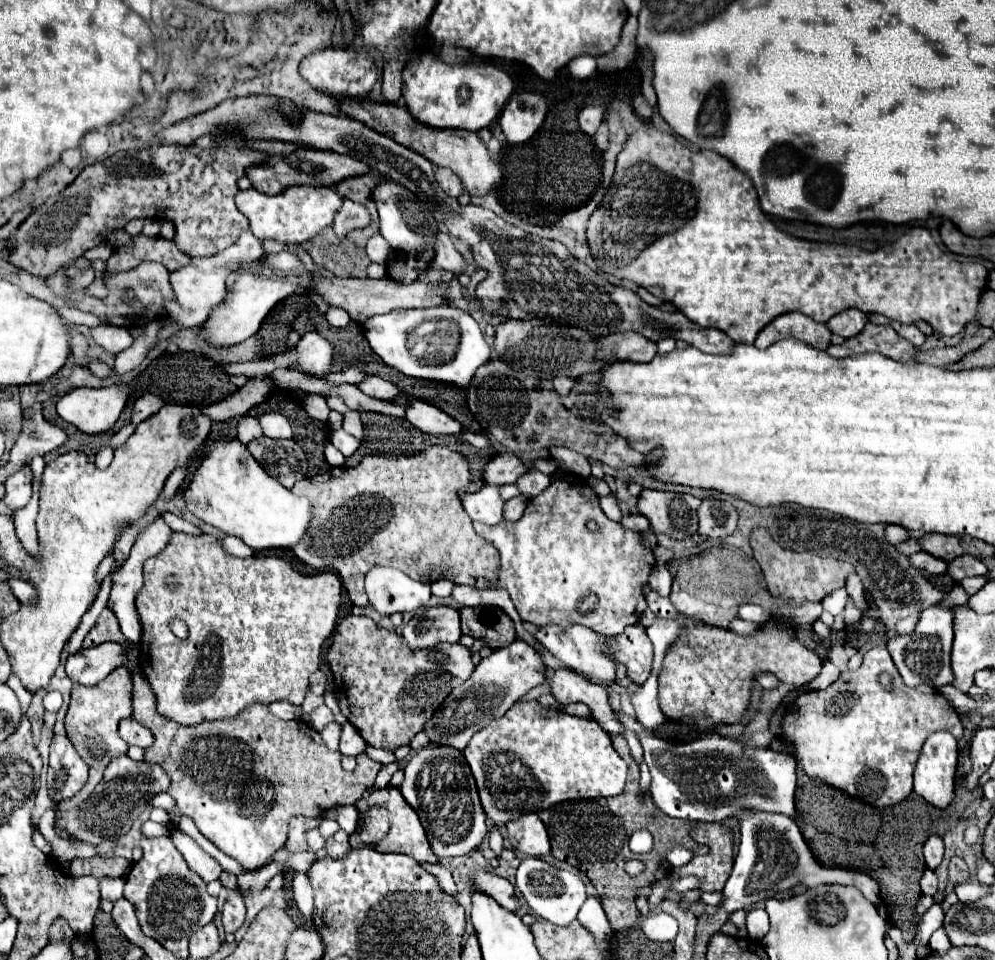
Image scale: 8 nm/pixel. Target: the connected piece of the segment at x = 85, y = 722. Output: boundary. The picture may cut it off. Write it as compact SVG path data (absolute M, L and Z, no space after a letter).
M123 667L113 671L111 675L107 675L103 681L99 681L93 687L83 687L83 685L73 687L71 703L69 703L67 717L65 717L65 729L67 729L67 737L71 739L71 743L75 745L79 755L85 761L91 761L91 781L75 797L59 803L59 807L57 807L59 813L69 811L73 807L79 807L93 793L95 785L99 785L103 781L105 767L115 757L127 753L127 743L123 743L123 739L119 737L117 727L119 727L121 719L131 717L131 689L133 689L131 673Z

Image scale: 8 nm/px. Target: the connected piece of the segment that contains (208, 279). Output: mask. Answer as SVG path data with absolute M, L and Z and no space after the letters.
M243 231L239 235L239 239L231 247L227 247L225 251L219 251L219 255L193 257L187 267L179 267L177 271L171 273L171 287L175 291L175 301L169 301L167 317L161 319L159 323L177 321L183 327L201 327L207 321L213 307L223 303L223 299L227 295L227 287L225 287L227 277L233 271L237 271L239 265L243 265L247 261L257 261L263 255L265 255L263 241L259 241L251 231Z

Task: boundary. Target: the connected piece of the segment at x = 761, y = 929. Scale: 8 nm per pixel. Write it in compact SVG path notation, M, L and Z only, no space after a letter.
M753 907L747 913L747 931L749 931L749 939L761 941L767 931L769 931L769 915L763 907Z

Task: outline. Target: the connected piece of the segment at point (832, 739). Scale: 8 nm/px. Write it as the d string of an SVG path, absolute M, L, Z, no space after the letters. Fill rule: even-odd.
M885 645L869 649L863 657L863 665L855 671L843 671L835 683L821 691L809 691L795 699L785 711L779 739L787 745L789 755L795 753L797 763L803 767L809 779L819 779L859 801L873 807L891 807L907 799L913 791L913 767L919 759L925 739L935 731L949 731L955 739L963 737L963 725L951 703L931 687L909 689L903 685L899 671ZM889 673L893 677L893 689L885 689L879 683L879 675Z

